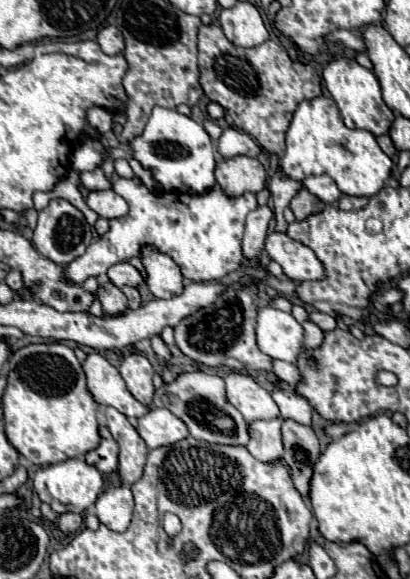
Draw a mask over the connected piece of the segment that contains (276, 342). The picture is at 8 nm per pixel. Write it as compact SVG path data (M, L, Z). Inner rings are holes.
M271 305L257 313L257 347L273 359L293 363L305 345L303 329L291 313Z

